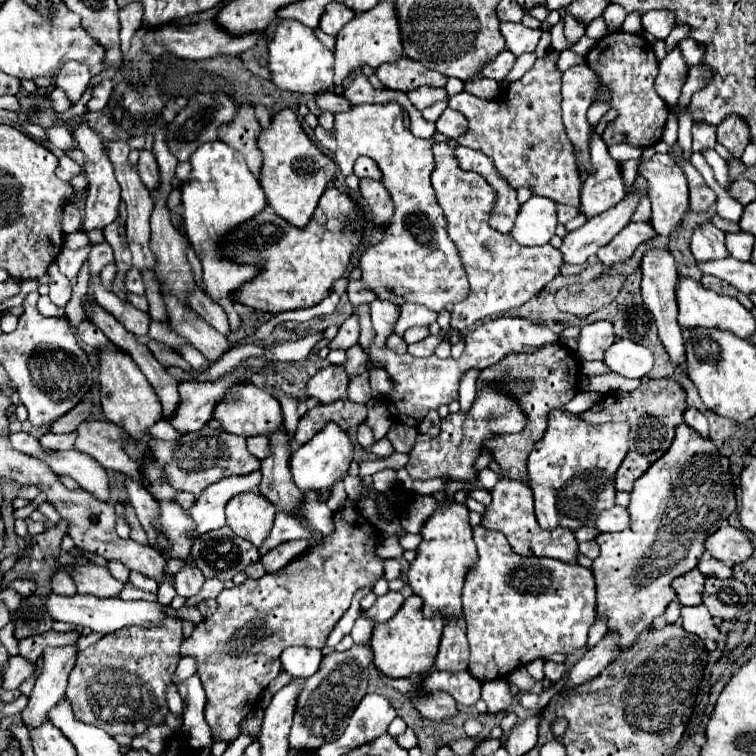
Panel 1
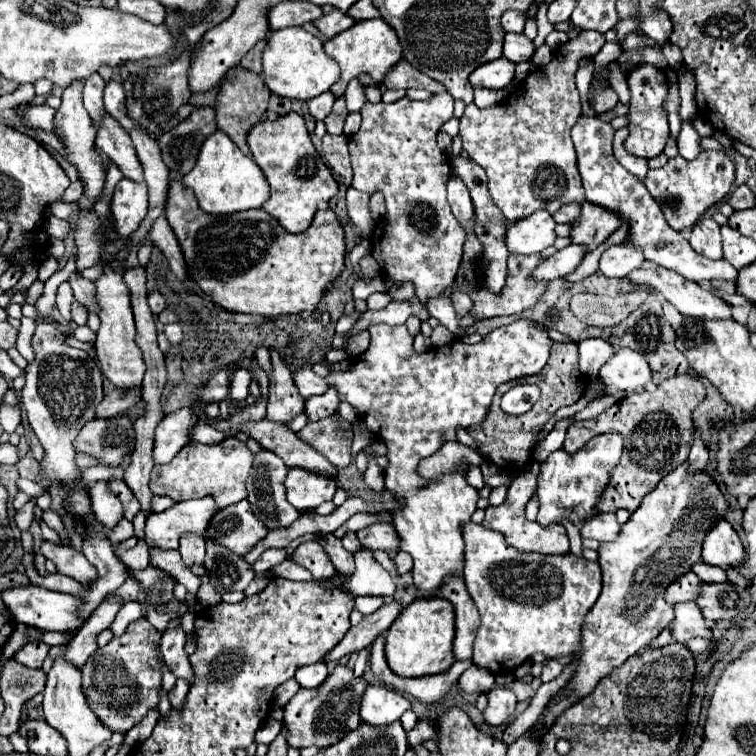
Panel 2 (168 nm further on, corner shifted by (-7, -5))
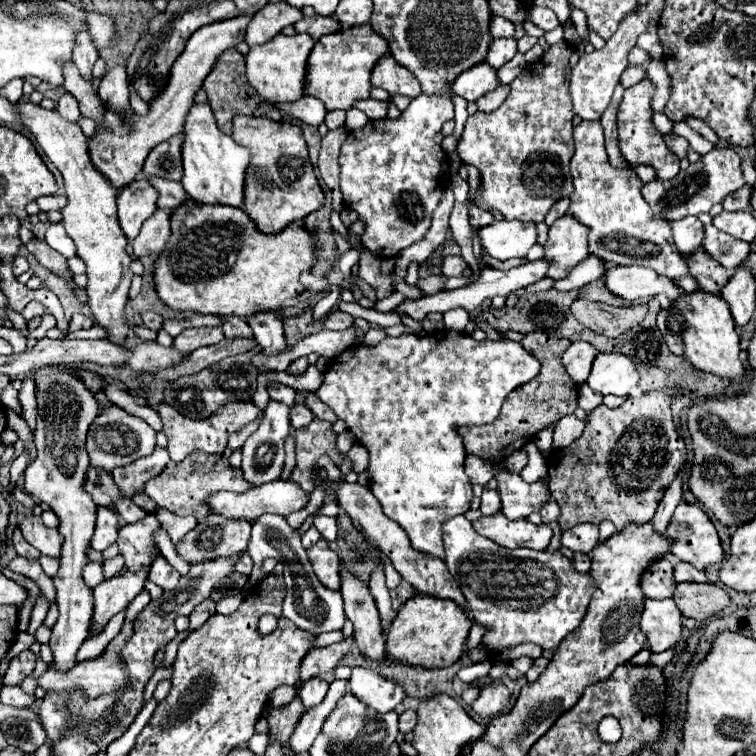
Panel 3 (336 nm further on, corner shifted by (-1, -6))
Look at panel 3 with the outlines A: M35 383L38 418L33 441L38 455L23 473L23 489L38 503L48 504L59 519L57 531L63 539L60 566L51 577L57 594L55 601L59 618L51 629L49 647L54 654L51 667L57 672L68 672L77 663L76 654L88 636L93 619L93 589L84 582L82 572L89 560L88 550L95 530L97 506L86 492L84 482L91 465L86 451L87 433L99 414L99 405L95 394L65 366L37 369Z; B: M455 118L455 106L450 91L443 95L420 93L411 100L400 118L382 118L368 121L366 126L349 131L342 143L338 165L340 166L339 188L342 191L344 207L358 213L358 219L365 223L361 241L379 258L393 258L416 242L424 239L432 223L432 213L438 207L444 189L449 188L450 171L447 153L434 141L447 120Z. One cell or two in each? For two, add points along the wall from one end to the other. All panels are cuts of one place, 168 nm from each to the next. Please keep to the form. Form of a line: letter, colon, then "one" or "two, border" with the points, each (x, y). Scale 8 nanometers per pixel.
A: one
B: one

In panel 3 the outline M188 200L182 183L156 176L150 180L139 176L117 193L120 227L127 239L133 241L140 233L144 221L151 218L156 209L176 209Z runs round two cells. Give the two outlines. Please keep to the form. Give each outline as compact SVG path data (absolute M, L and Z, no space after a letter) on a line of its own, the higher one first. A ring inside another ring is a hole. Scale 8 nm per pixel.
M143 176L137 177L123 191L117 193L117 216L128 240L137 238L144 221L156 212L158 198L159 192Z
M153 176L150 181L152 187L156 188L156 191L159 192L159 198L157 200L158 209L176 209L189 200L182 183L156 176Z

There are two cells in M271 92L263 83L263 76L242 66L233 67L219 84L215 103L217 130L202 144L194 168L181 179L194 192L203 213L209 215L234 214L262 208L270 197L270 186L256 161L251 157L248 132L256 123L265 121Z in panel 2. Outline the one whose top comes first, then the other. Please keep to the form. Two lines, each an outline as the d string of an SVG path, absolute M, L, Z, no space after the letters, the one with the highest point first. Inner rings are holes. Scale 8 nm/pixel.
M242 66L230 69L219 84L217 103L215 103L217 130L226 133L244 155L251 156L247 142L248 132L256 123L265 121L264 113L267 112L270 95L271 92L263 83L263 76L243 69Z
M223 131L209 135L202 144L194 168L181 179L194 192L203 213L209 215L234 214L262 208L270 197L270 186L256 161L242 150Z

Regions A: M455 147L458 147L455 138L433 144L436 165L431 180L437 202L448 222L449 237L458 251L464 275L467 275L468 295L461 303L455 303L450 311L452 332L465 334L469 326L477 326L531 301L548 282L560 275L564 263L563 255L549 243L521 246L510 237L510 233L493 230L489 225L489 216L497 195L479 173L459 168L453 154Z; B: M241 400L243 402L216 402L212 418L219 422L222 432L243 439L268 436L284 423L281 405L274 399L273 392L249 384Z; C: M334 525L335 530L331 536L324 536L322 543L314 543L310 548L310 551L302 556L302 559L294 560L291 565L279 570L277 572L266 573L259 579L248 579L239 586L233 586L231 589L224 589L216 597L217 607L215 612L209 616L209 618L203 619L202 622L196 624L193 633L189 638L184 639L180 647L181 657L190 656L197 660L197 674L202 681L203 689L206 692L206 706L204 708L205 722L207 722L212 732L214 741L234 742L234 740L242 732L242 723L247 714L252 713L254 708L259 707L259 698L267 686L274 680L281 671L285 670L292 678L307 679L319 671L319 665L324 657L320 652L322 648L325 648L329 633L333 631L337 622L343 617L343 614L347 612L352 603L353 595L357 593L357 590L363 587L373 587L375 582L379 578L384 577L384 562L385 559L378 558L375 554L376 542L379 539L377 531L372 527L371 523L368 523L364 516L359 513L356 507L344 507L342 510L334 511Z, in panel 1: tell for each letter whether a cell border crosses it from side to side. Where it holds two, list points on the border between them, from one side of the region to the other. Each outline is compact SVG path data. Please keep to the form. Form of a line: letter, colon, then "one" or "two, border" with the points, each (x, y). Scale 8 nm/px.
A: one
B: one
C: two, border (319, 651), (316, 648), (308, 648), (302, 645), (287, 647), (279, 656), (283, 669)

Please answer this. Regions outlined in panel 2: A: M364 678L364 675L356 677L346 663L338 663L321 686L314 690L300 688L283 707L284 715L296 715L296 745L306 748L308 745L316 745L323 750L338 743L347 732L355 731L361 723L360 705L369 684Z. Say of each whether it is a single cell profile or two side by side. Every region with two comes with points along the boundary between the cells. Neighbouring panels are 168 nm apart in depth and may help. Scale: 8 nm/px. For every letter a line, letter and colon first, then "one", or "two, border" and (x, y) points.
A: one

